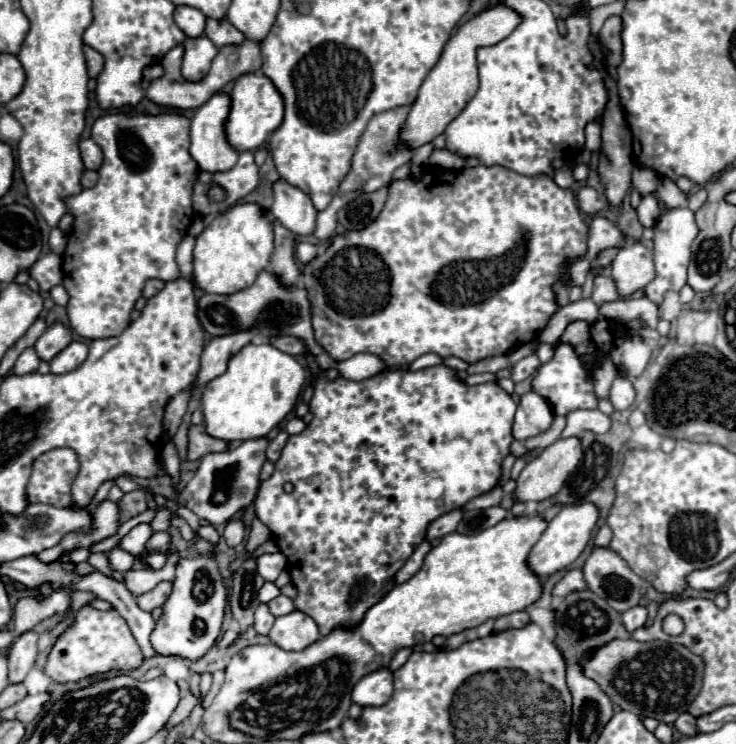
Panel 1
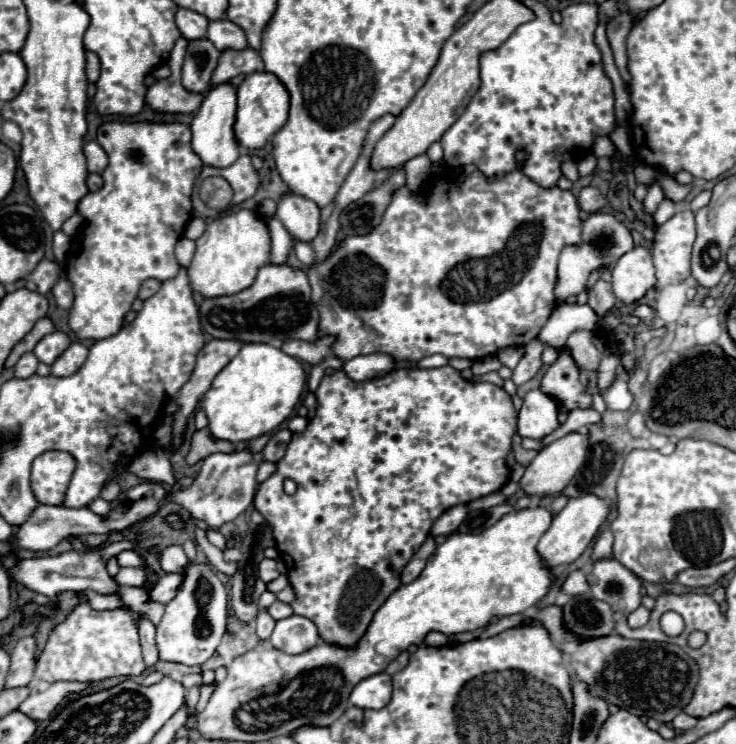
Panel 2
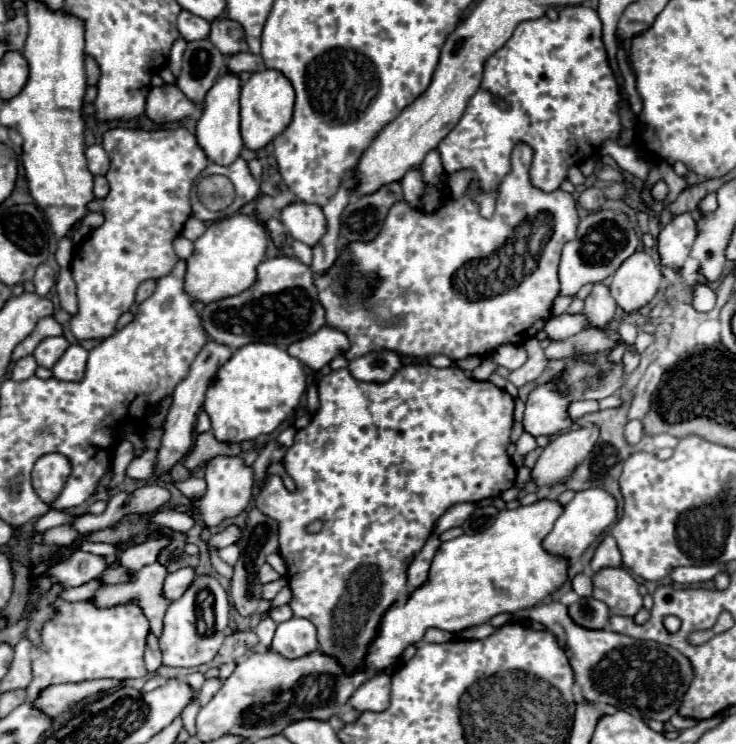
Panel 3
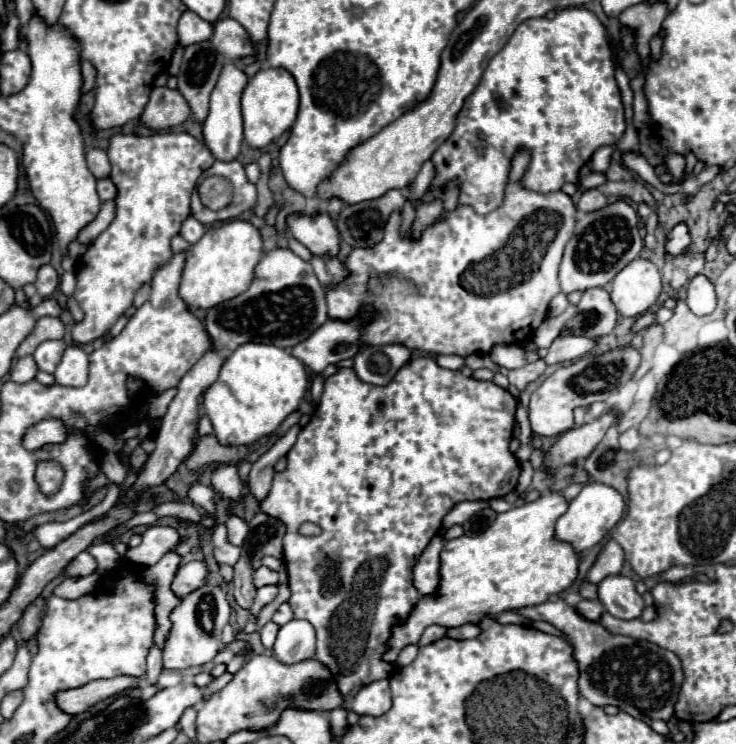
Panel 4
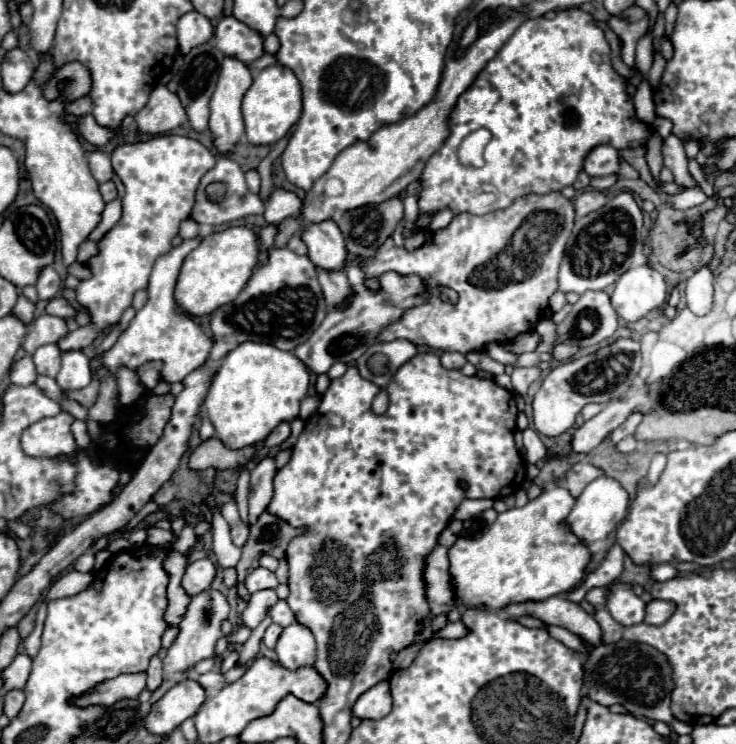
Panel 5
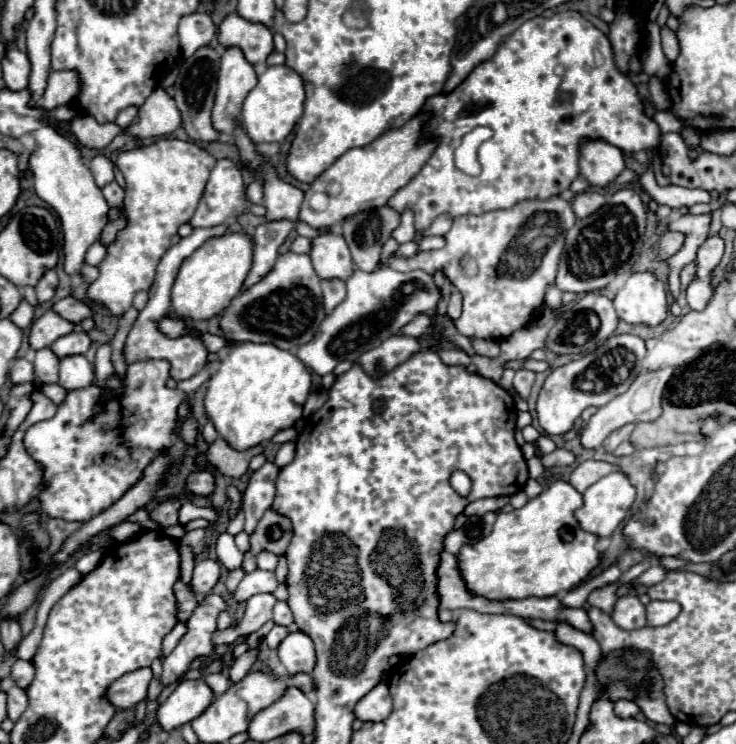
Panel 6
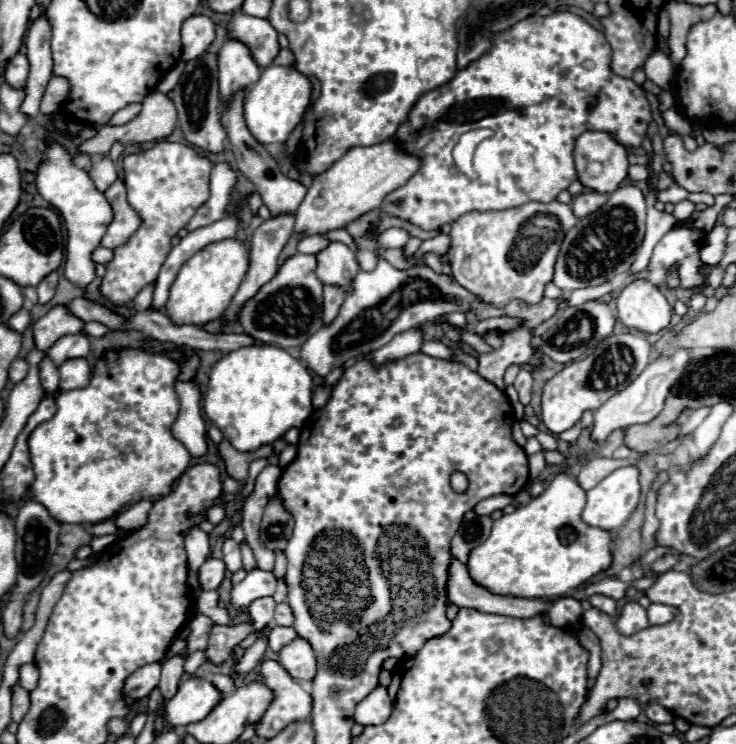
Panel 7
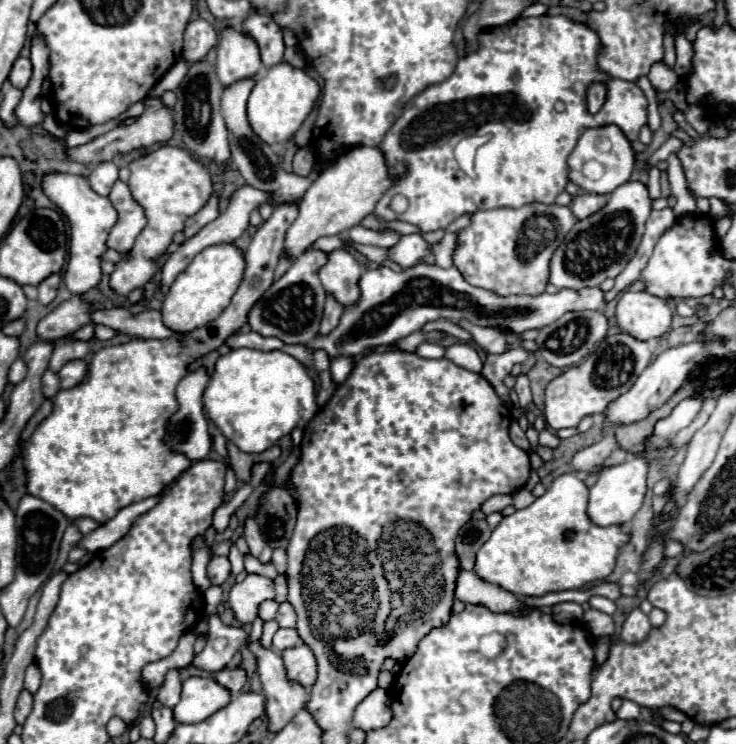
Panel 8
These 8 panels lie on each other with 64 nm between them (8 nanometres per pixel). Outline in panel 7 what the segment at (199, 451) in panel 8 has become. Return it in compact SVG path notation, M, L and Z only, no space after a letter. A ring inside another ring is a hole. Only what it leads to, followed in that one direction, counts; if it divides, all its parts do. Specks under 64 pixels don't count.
M176 382L176 394L180 398L180 412L176 422L172 424L172 434L188 448L192 458L200 458L208 452L206 422L200 412L200 382Z

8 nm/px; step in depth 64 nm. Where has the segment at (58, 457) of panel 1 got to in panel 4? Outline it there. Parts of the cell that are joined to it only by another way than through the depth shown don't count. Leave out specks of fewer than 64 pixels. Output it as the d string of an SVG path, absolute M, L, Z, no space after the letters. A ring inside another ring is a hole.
M40 462L36 470L36 480L44 494L54 494L62 482L62 468L54 462Z

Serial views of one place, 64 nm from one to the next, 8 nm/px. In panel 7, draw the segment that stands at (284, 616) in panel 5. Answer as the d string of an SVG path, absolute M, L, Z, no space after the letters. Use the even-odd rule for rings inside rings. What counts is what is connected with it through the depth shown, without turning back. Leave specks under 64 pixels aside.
M282 602L276 606L276 614L274 614L274 624L278 626L292 626L294 624L294 614L292 614L292 608Z

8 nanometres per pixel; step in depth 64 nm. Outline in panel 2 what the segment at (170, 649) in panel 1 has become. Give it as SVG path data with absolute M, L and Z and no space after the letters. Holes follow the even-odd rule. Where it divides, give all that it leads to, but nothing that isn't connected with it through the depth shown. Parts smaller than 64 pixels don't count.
M192 564L184 572L180 592L172 602L166 604L164 618L156 628L156 646L160 652L160 660L186 666L204 664L216 652L222 636L226 634L226 618L228 618L228 594L224 584L218 580L216 572L212 572L208 566ZM200 616L206 618L208 636L202 636L196 628L196 622L202 622Z

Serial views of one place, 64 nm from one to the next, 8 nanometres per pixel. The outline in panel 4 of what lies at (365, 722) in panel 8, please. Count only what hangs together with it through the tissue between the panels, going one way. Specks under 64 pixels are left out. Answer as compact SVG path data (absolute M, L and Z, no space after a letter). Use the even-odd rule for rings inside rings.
M376 680L364 686L352 700L352 712L358 716L382 716L392 706L388 680Z

